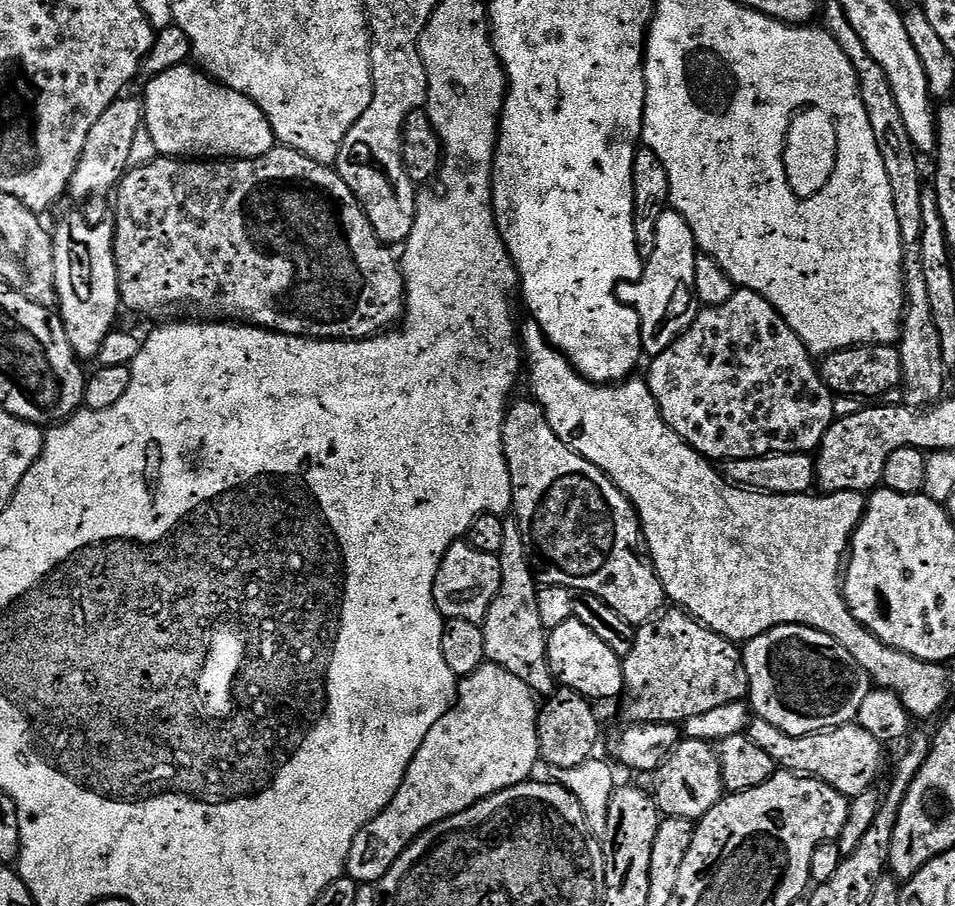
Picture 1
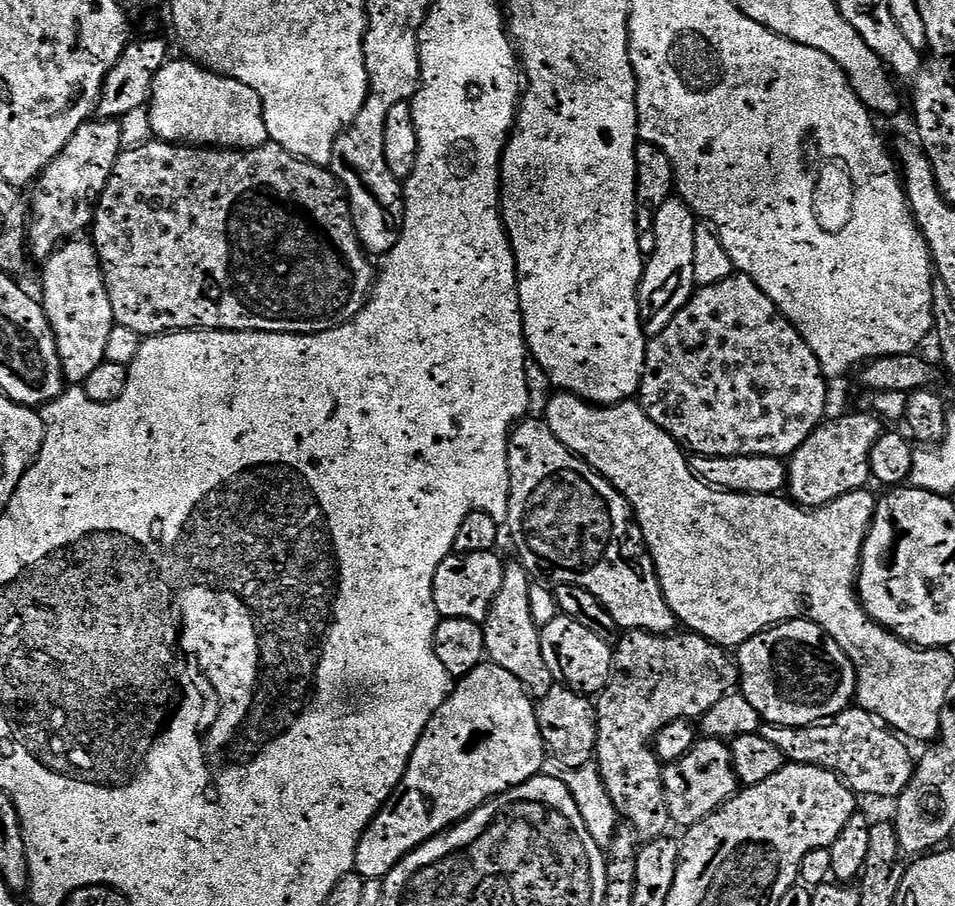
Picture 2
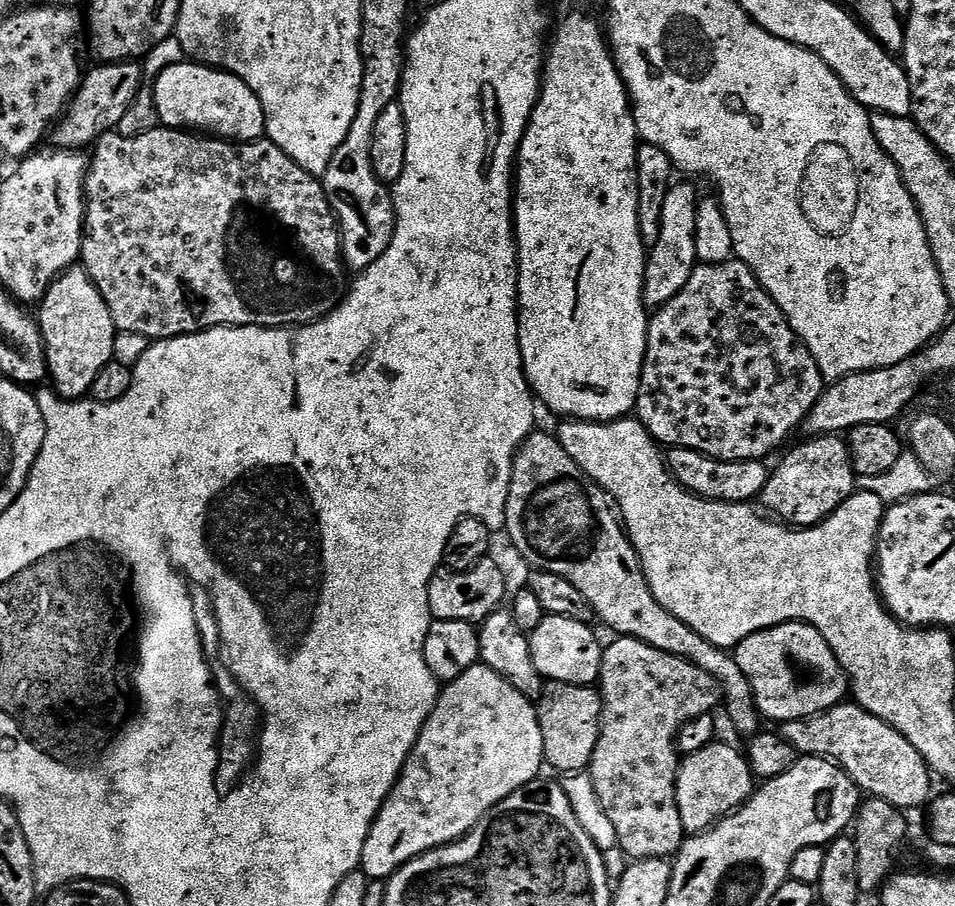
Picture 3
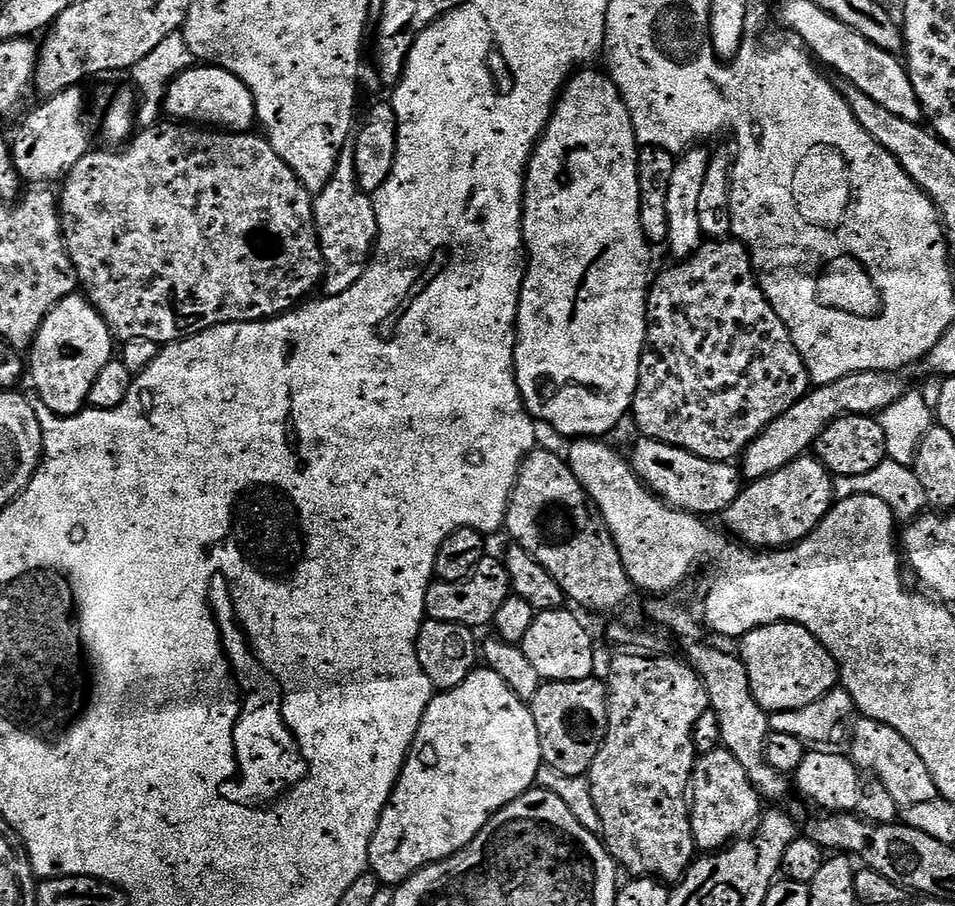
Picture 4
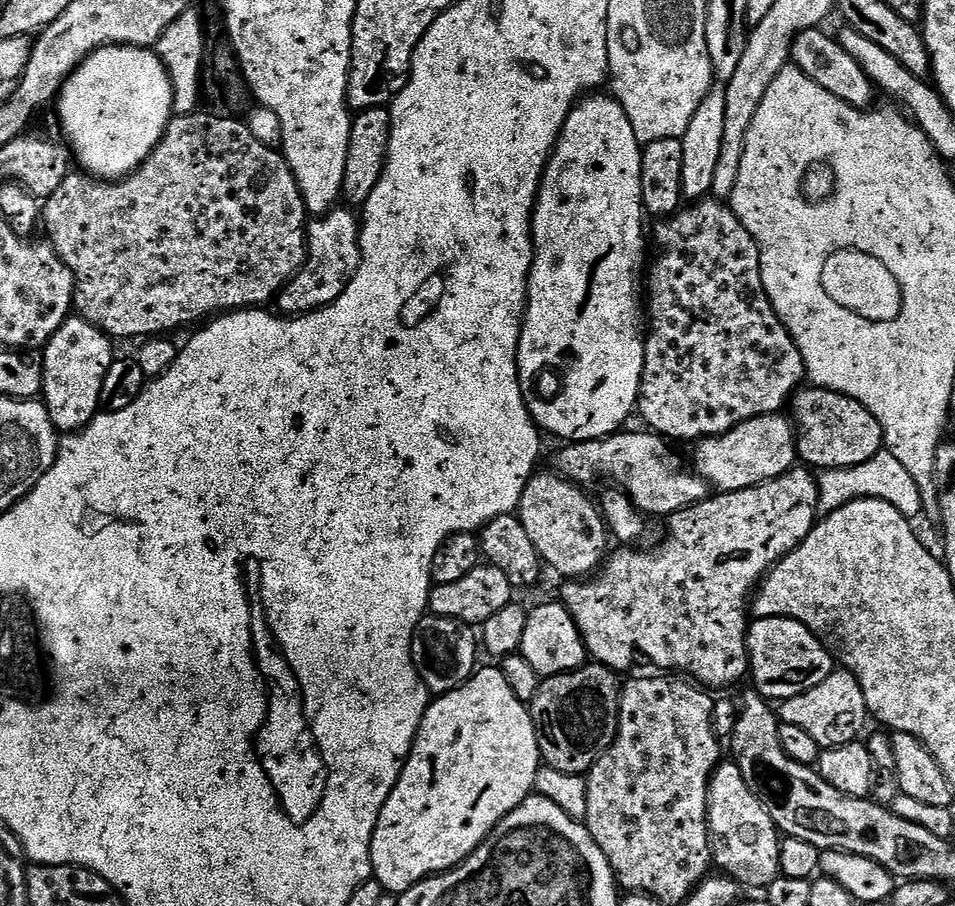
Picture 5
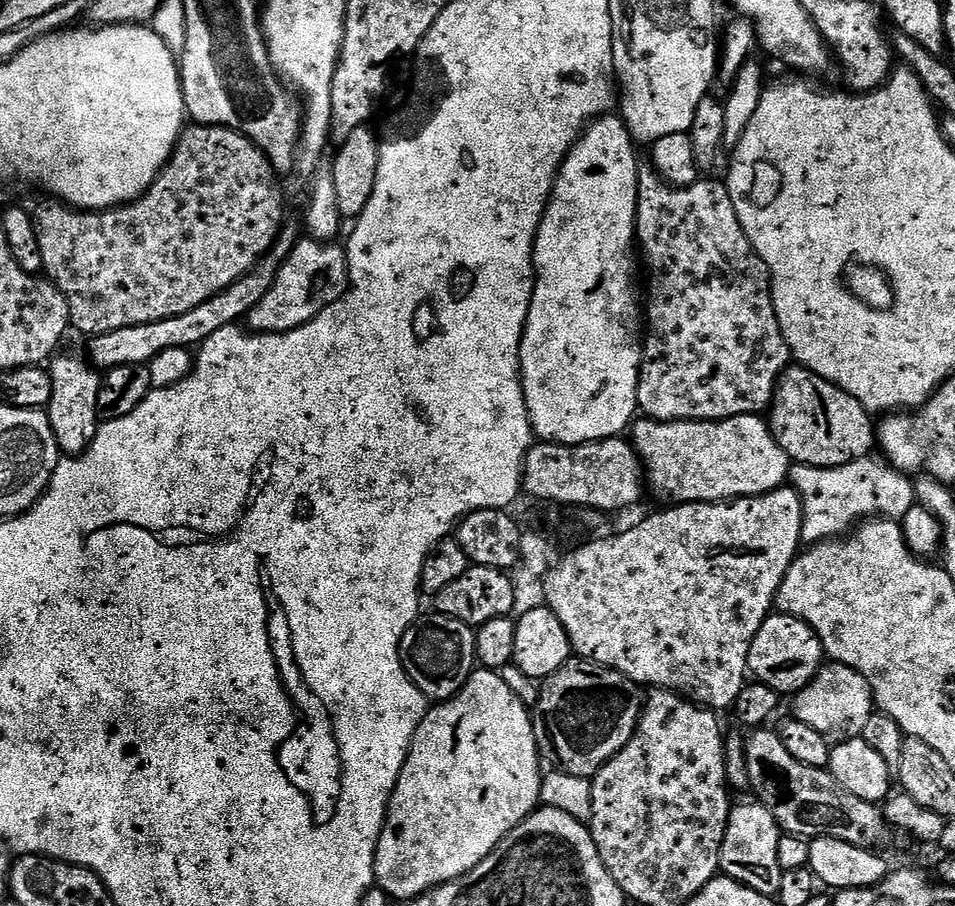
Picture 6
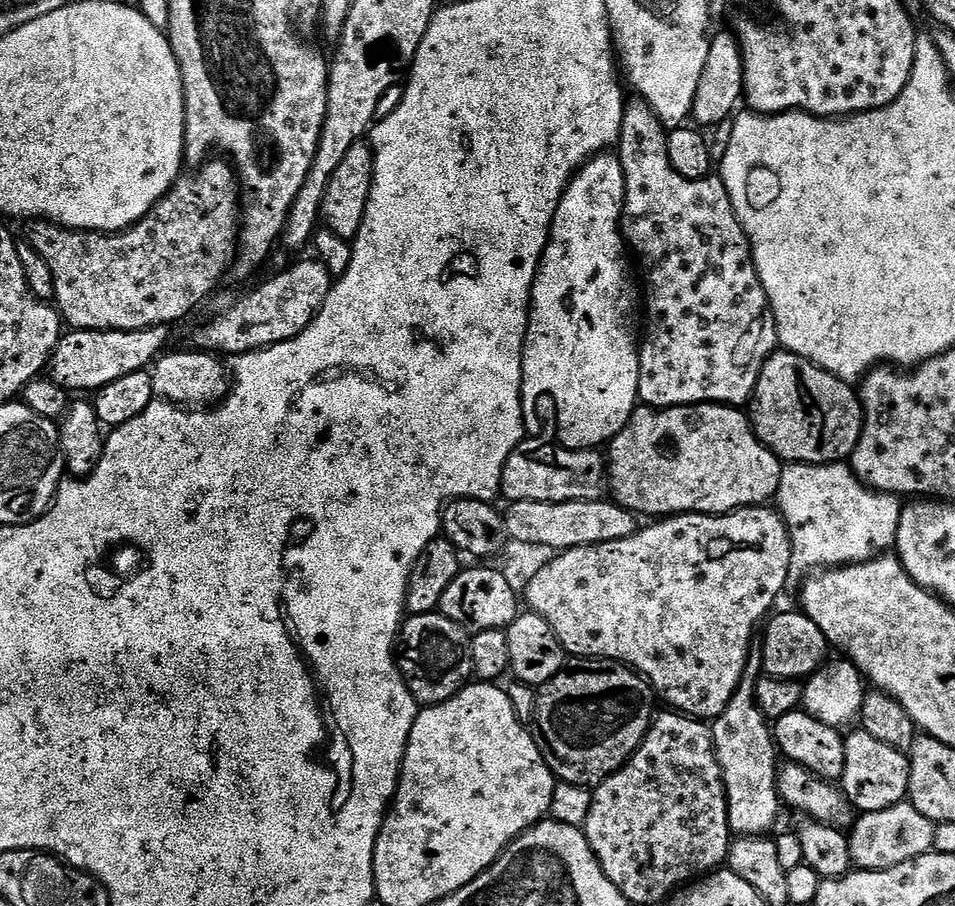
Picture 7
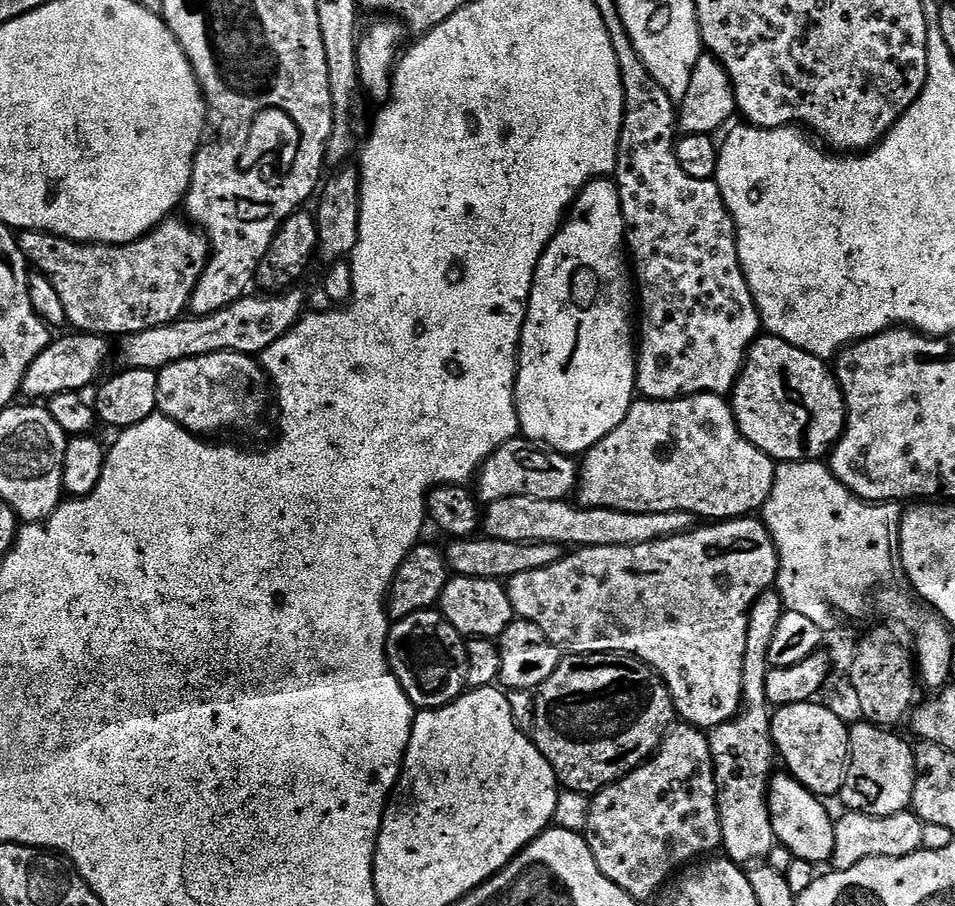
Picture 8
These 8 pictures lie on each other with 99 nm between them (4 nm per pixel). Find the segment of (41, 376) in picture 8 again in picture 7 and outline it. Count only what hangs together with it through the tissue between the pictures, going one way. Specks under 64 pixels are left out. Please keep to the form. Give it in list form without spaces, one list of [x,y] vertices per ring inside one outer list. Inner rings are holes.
[[[164,326],[133,332],[103,332],[85,328],[65,331],[52,354],[50,379],[69,393],[95,394],[100,389],[110,386],[110,382],[126,378],[126,374],[145,371],[169,347],[168,332],[169,329]]]

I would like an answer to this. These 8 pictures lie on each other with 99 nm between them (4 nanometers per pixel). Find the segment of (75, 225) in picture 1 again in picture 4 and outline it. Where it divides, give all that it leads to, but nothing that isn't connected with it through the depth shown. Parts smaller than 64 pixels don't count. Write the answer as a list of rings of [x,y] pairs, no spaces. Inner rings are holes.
[[[80,294],[67,296],[45,318],[36,339],[30,345],[30,380],[36,387],[39,403],[54,414],[73,416],[84,411],[88,395],[102,366],[114,358],[114,337],[98,310]]]

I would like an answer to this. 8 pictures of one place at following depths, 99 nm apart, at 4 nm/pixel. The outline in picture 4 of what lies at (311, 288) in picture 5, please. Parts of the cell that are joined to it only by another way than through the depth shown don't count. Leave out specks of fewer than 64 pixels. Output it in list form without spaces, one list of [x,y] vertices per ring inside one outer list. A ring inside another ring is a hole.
[[[351,147],[344,148],[331,182],[315,197],[312,209],[324,259],[322,292],[324,296],[337,296],[350,290],[350,286],[362,278],[373,259],[376,238],[380,234],[372,196],[364,192],[356,181]]]

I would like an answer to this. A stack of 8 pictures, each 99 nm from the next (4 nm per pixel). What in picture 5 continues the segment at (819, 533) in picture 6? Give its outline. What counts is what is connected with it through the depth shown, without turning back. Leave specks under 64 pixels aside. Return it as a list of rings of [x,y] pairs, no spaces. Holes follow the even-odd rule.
[[[882,450],[870,462],[862,462],[853,468],[830,468],[819,473],[816,485],[820,491],[820,512],[827,514],[855,500],[878,498],[890,502],[894,510],[909,518],[919,517],[924,511],[925,493],[920,493],[920,484],[912,477],[911,467],[898,462],[894,454]]]

